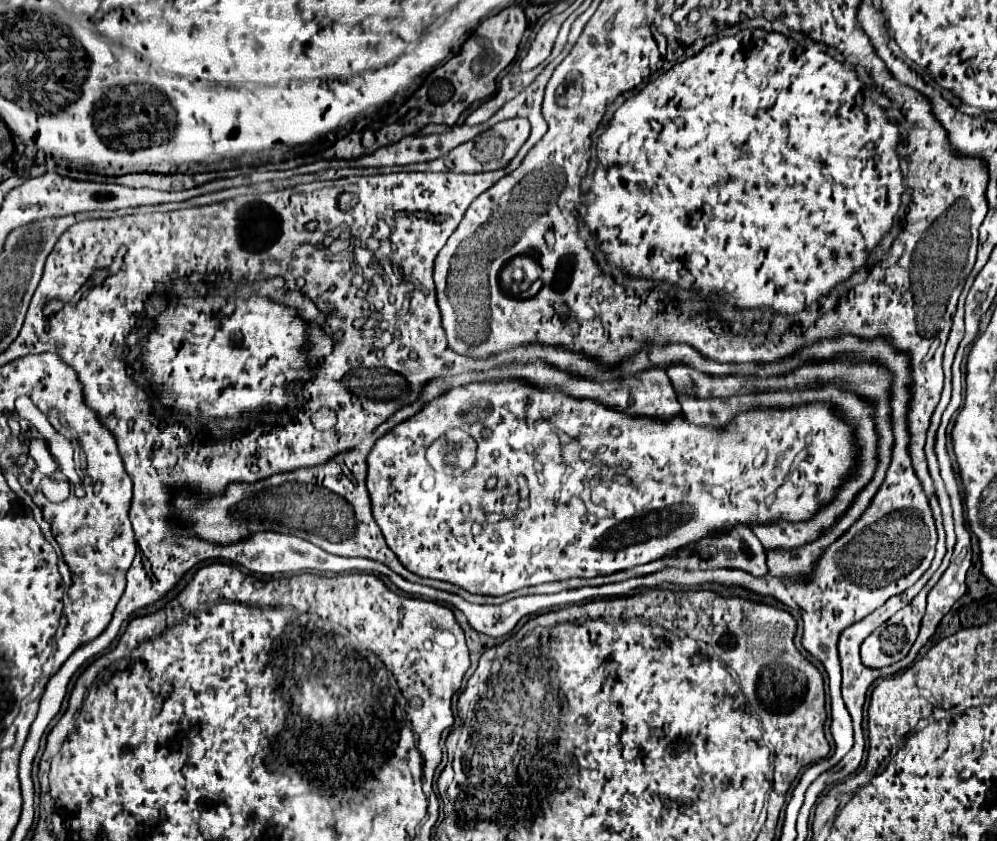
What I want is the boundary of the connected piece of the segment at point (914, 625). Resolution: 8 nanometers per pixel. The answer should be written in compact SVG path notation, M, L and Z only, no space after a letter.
M928 581L924 585L924 589L914 597L914 601L910 603L912 609L900 609L900 659L904 659L904 649L908 649L908 641L916 641L918 637L918 629L920 629L920 621L924 617L924 609L926 609L926 595L928 591L934 587L936 581Z

